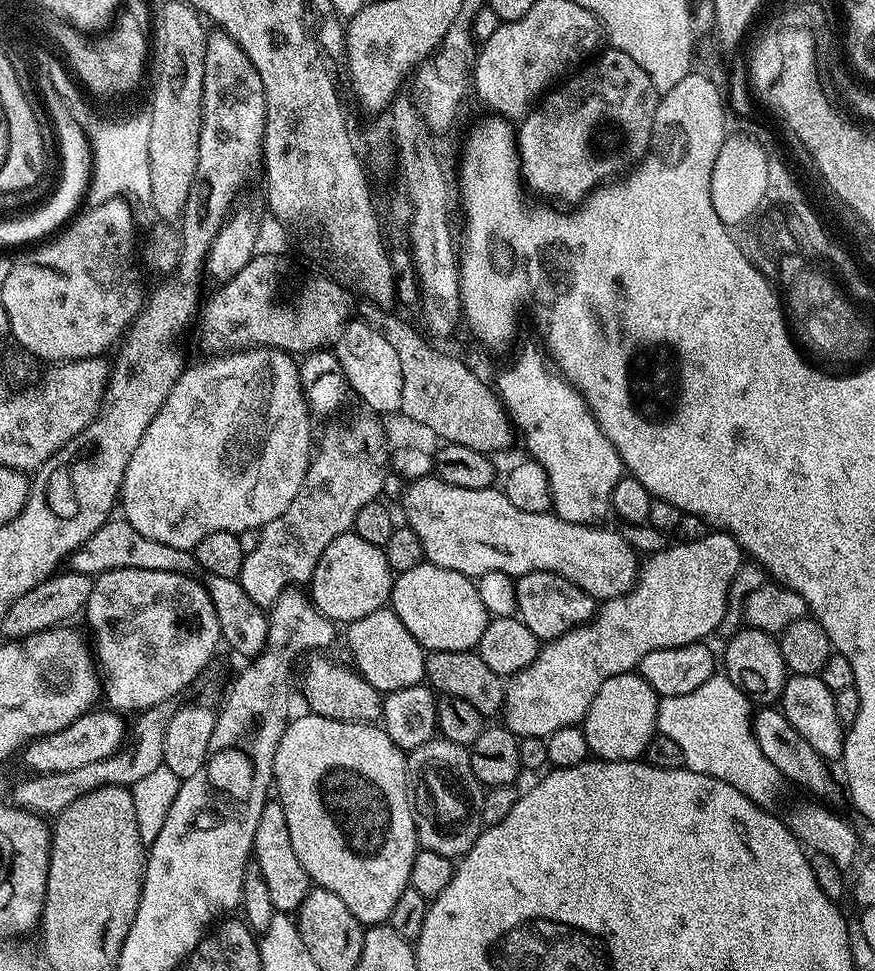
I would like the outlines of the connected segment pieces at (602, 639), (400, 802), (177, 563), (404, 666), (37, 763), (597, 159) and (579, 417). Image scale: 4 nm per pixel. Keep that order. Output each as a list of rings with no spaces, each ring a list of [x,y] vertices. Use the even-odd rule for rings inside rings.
[[[719,530],[709,531],[708,535],[697,540],[673,543],[658,554],[647,557],[641,563],[640,575],[631,592],[603,601],[588,623],[578,625],[557,640],[547,641],[534,662],[530,662],[526,670],[507,681],[502,709],[503,727],[510,729],[517,738],[546,738],[554,734],[554,730],[579,725],[590,710],[590,702],[594,702],[594,694],[598,694],[606,678],[639,669],[642,658],[646,658],[650,650],[666,650],[707,641],[707,636],[720,627],[727,612],[731,583],[745,560],[746,556],[740,551],[739,542],[729,532]]]
[[[303,714],[297,718],[289,719],[285,726],[285,732],[282,734],[282,738],[278,742],[278,750],[274,754],[274,766],[272,767],[272,779],[274,781],[274,792],[278,795],[278,802],[284,808],[286,814],[286,826],[290,826],[290,842],[294,842],[294,854],[298,854],[298,862],[302,862],[302,870],[306,870],[309,881],[317,888],[325,888],[330,890],[334,894],[338,894],[338,898],[342,898],[342,903],[348,907],[350,914],[354,914],[354,918],[358,918],[360,923],[365,926],[371,926],[374,924],[382,924],[388,921],[390,918],[390,910],[394,910],[394,905],[398,903],[398,897],[402,895],[402,890],[406,890],[410,886],[410,870],[414,866],[414,858],[418,851],[418,841],[416,838],[416,818],[414,815],[414,804],[410,799],[410,777],[408,775],[408,762],[406,759],[405,749],[400,748],[384,733],[383,727],[376,724],[355,724],[347,720],[346,722],[338,722],[337,720],[331,720],[330,718],[322,718],[321,716],[314,716],[311,714]]]
[[[110,518],[102,527],[94,530],[94,534],[90,534],[82,546],[72,551],[70,568],[73,572],[93,578],[110,570],[166,570],[183,576],[196,576],[201,571],[200,563],[189,549],[154,542],[154,538],[138,534],[138,530],[134,530],[134,526],[123,518]]]
[[[382,607],[374,614],[366,614],[366,618],[352,621],[347,625],[346,632],[348,648],[352,651],[351,663],[355,671],[382,694],[406,690],[425,679],[426,650],[416,641],[414,634],[410,634],[406,626],[402,626],[402,622],[391,607]]]
[[[90,711],[54,734],[39,736],[37,740],[28,741],[19,753],[18,760],[29,768],[29,773],[43,774],[81,769],[90,762],[110,757],[126,743],[126,720],[119,712],[103,711]]]
[[[608,50],[605,56],[599,56],[584,66],[589,68],[581,67],[559,86],[553,87],[519,121],[516,132],[520,175],[527,191],[537,192],[540,196],[553,196],[554,199],[561,200],[564,203],[561,205],[564,206],[579,205],[595,188],[609,183],[613,178],[623,177],[648,155],[648,148],[652,144],[654,114],[660,105],[660,96],[654,90],[646,70],[642,70],[642,66],[638,66],[638,62],[630,58],[630,54]]]
[[[539,347],[537,348],[522,349],[497,374],[494,391],[499,396],[519,439],[520,436],[524,439],[524,444],[528,447],[527,455],[540,464],[542,470],[546,470],[552,491],[551,511],[561,516],[566,522],[595,525],[603,521],[600,519],[604,515],[609,515],[614,486],[618,486],[618,482],[626,474],[626,469],[618,450],[612,445],[610,438],[606,438],[594,414],[588,409],[583,394],[569,380],[565,380],[563,375],[557,374],[549,357]]]

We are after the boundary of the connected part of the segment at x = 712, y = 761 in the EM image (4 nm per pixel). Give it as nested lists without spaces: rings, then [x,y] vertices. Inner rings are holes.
[[[713,674],[690,694],[663,697],[658,703],[656,727],[659,735],[670,738],[682,749],[684,767],[691,772],[718,778],[755,804],[768,806],[782,785],[782,777],[774,762],[758,747],[752,729],[753,715],[754,705],[748,695],[734,686],[728,675]]]

